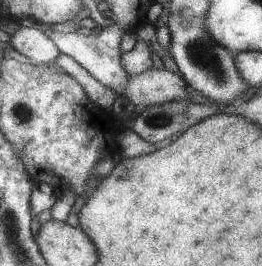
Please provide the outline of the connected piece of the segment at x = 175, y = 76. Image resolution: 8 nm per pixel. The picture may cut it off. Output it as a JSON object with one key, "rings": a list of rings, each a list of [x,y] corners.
{"rings":[[[151,68],[141,74],[129,74],[127,86],[125,86],[125,96],[135,104],[135,106],[148,107],[160,104],[177,104],[177,102],[187,102],[192,99],[187,90],[188,83],[180,73],[171,72],[167,68]]]}

